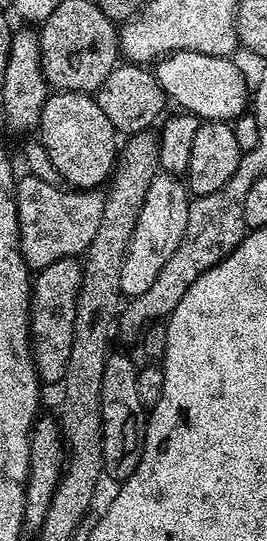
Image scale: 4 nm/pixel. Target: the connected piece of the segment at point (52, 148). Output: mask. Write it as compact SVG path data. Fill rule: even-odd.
M54 92L41 108L39 120L39 140L45 145L62 182L87 190L104 186L110 180L119 156L119 134L90 94Z

